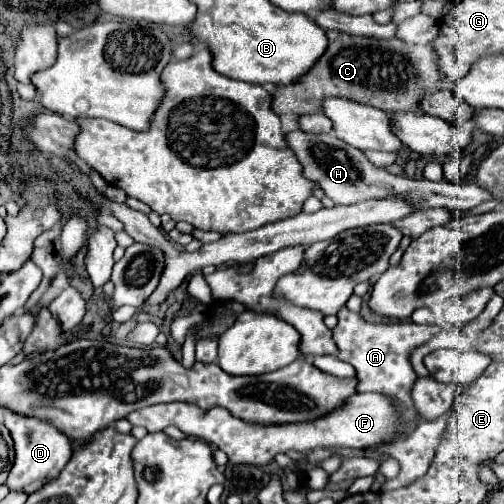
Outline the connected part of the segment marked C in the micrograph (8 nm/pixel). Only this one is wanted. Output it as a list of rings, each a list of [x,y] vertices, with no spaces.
[[[327,31],[327,39],[329,39],[329,45],[323,57],[299,81],[277,87],[273,101],[271,101],[271,109],[277,115],[319,113],[321,101],[325,97],[349,97],[353,101],[359,101],[359,103],[365,103],[365,105],[371,105],[383,111],[417,111],[417,103],[427,93],[427,89],[441,85],[441,73],[437,71],[435,53],[429,45],[411,45],[411,43],[403,43],[401,39],[377,41],[377,39],[367,39],[367,37],[345,35],[341,31]]]

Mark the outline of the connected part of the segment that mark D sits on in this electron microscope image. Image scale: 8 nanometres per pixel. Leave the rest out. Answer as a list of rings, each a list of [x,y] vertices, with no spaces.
[[[3,407],[3,423],[11,431],[11,437],[15,441],[15,463],[7,477],[9,489],[21,489],[25,493],[33,493],[41,485],[45,485],[45,481],[51,481],[53,477],[57,477],[57,473],[69,463],[75,443],[71,437],[59,431],[53,423],[31,415],[15,413],[7,407]]]

